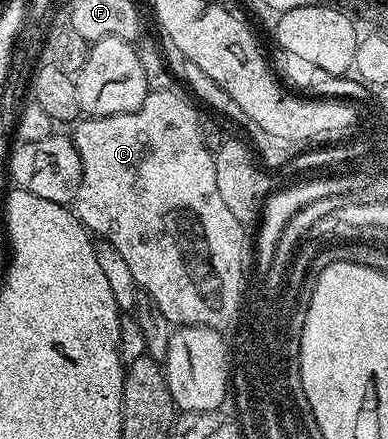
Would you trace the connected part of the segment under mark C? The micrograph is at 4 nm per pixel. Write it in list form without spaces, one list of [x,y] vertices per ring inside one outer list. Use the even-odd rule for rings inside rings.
[[[150,89],[149,95],[139,104],[135,112],[127,112],[123,116],[103,116],[102,118],[82,117],[72,127],[71,137],[83,164],[83,176],[79,184],[79,192],[73,197],[72,209],[77,219],[84,224],[90,235],[110,242],[123,256],[127,268],[131,268],[131,276],[135,276],[138,287],[146,294],[156,306],[158,314],[166,318],[174,327],[179,326],[209,326],[212,323],[226,323],[237,311],[238,291],[241,285],[243,266],[251,262],[251,238],[247,235],[247,227],[235,220],[234,214],[227,208],[223,196],[219,196],[219,183],[215,181],[215,160],[213,153],[204,144],[201,126],[202,116],[197,115],[198,107],[188,97],[176,94],[173,90]]]

